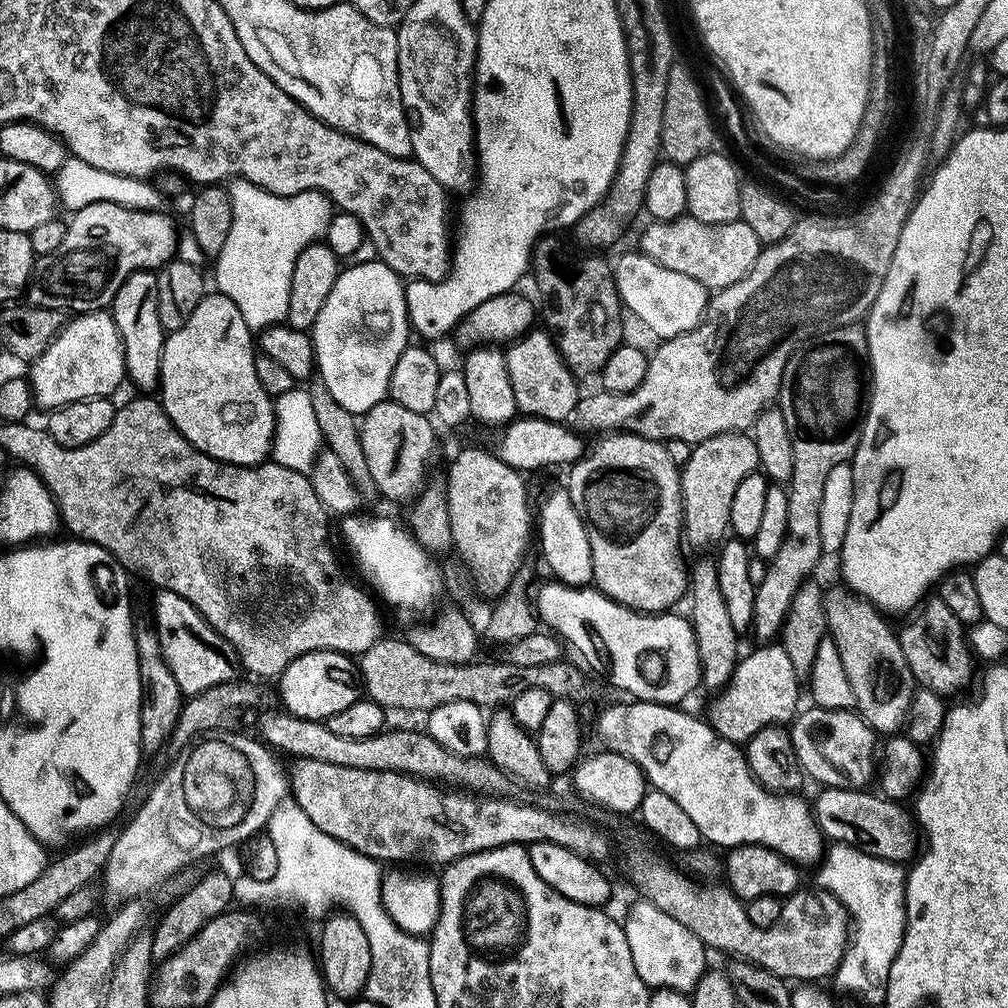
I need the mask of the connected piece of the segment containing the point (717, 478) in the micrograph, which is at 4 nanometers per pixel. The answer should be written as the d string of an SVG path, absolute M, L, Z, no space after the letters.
M733 434L715 436L706 442L695 445L691 449L692 457L688 465L683 465L680 477L680 489L684 495L684 535L683 543L688 544L696 552L704 552L707 548L715 549L729 535L732 527L730 510L734 507L734 494L738 494L738 486L750 478L750 474L761 471L758 446L751 435Z

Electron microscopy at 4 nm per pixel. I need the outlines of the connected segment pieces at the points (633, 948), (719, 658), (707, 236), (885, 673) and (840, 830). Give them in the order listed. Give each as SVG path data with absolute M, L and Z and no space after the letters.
M639 903L629 910L628 920L625 919L623 925L626 938L630 942L630 954L634 954L634 966L638 968L642 982L646 982L649 989L652 990L668 989L685 994L695 992L698 982L710 968L709 953L704 944L697 936L690 934L690 930L686 930L686 926L682 926L682 922L670 918L670 914L662 914L662 910L658 910L653 904Z
M715 563L700 564L690 576L690 601L692 613L690 619L696 635L696 645L700 651L700 667L702 669L702 684L706 689L723 690L732 681L736 666L741 659L741 637L730 623L730 614L726 611L726 602L722 598L722 586L718 586L718 574Z
M691 218L672 220L668 224L649 223L640 240L639 251L649 256L658 266L674 270L674 274L686 274L694 282L702 282L709 290L729 288L750 274L758 262L762 245L758 234L743 222L726 226L706 226Z
M847 586L828 588L824 593L825 616L828 619L828 632L831 640L838 646L838 654L842 654L842 667L850 678L850 686L856 699L855 711L877 734L895 737L905 731L911 714L911 704L918 685L907 664L906 654L902 652L900 637L887 624L889 621L877 611L867 600L851 592Z
M829 788L820 793L821 796L814 800L816 824L832 844L849 844L874 858L901 866L907 865L917 855L918 825L913 813L909 809L907 812L903 803L885 799L880 794L871 796L868 790Z

